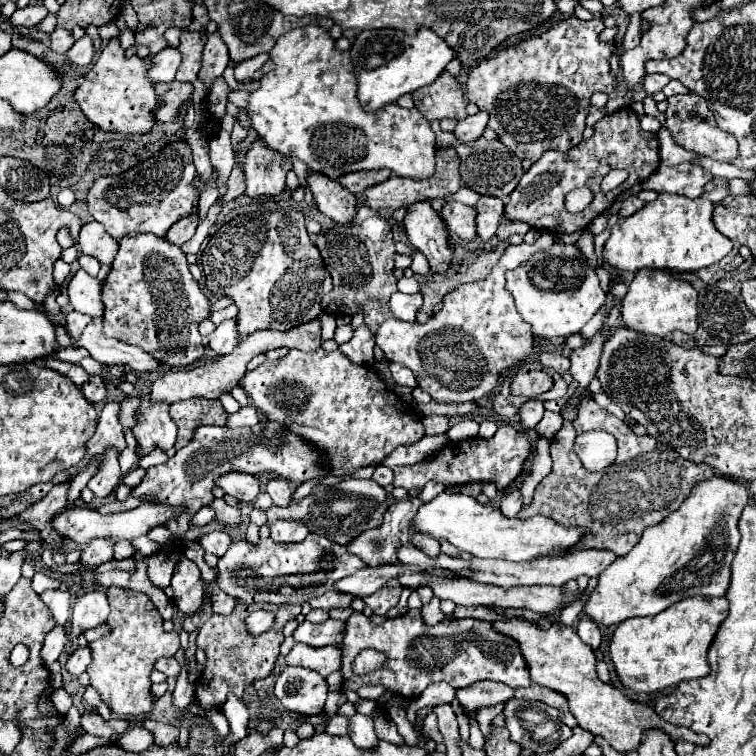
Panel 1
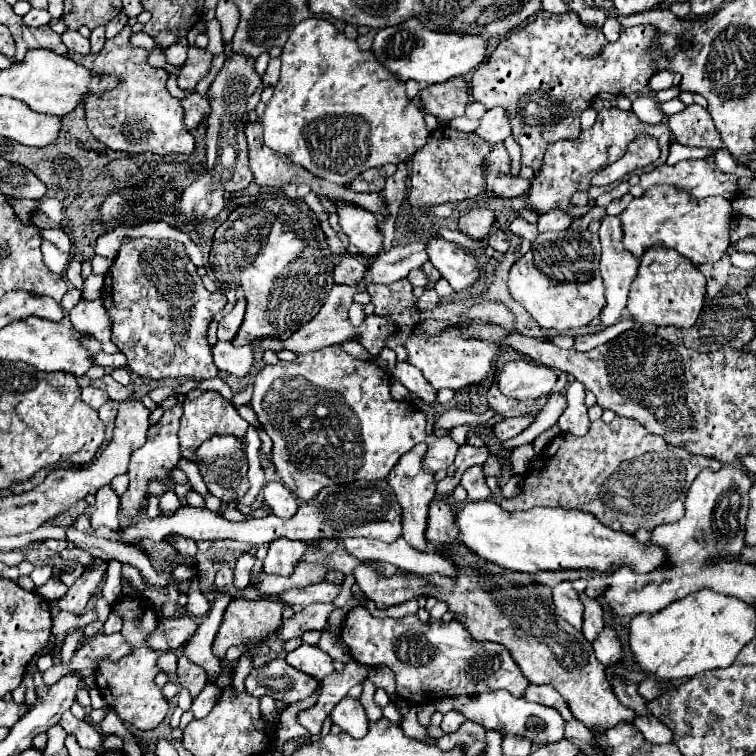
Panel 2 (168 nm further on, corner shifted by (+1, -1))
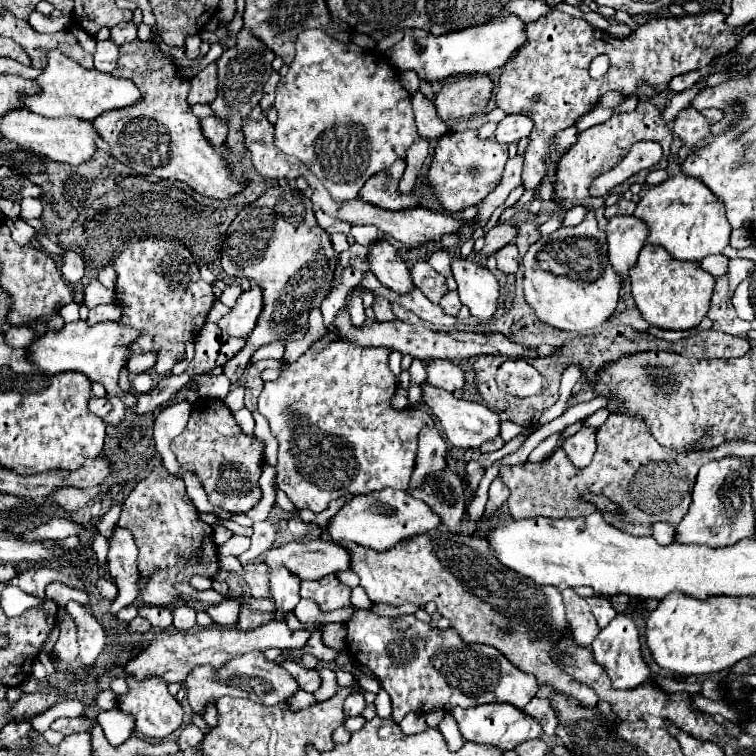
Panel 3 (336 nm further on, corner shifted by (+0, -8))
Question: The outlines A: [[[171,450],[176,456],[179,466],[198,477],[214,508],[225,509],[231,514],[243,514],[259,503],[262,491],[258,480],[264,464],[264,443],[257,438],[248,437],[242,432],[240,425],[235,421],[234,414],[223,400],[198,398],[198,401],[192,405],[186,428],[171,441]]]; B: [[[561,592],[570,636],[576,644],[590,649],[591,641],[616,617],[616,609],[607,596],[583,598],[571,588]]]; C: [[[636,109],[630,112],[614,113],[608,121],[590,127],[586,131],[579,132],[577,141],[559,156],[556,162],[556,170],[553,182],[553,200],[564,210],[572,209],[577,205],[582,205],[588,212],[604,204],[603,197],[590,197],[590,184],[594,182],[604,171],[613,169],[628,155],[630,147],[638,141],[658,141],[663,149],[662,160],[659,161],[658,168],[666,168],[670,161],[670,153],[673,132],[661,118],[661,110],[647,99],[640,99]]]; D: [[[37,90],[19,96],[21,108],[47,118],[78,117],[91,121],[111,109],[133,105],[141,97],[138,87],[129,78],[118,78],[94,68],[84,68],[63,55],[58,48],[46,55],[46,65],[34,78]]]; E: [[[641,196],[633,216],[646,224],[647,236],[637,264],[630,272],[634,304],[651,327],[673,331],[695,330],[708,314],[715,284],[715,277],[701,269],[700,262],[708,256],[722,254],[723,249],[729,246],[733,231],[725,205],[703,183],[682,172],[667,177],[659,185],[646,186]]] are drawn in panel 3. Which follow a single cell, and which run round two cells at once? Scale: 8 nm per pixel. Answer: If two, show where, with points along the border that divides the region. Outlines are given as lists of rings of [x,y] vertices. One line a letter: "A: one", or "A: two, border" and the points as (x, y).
A: one
B: two, border (587, 598), (586, 601), (589, 609), (600, 630)
C: one
D: one
E: two, border (644, 243), (660, 245), (675, 258), (699, 264)

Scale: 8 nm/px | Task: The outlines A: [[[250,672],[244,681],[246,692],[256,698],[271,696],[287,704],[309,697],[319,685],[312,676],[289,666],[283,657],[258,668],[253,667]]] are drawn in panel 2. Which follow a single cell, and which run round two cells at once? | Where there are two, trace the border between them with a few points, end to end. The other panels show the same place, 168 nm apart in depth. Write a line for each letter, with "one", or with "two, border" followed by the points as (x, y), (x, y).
A: one

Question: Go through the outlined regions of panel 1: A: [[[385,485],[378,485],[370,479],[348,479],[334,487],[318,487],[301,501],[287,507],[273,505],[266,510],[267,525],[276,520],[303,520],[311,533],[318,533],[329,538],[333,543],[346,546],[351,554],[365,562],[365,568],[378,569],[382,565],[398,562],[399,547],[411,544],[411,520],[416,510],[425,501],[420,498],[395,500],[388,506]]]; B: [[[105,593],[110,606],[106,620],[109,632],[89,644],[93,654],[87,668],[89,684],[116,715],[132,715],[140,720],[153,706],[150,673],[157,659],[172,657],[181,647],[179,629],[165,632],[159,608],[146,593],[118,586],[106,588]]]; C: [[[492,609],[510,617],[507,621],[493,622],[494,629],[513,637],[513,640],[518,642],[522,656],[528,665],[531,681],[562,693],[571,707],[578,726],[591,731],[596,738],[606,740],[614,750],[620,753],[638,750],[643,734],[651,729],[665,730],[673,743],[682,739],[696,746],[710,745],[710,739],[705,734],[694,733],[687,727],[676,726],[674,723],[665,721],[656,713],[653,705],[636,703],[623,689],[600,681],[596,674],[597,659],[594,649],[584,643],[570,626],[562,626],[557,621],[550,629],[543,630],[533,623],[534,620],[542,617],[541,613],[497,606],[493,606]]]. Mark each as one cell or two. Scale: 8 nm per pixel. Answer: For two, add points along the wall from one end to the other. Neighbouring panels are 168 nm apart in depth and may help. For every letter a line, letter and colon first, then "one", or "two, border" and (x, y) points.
A: two, border (389, 506), (383, 513), (381, 522), (376, 527), (360, 532), (345, 545)
B: one
C: one

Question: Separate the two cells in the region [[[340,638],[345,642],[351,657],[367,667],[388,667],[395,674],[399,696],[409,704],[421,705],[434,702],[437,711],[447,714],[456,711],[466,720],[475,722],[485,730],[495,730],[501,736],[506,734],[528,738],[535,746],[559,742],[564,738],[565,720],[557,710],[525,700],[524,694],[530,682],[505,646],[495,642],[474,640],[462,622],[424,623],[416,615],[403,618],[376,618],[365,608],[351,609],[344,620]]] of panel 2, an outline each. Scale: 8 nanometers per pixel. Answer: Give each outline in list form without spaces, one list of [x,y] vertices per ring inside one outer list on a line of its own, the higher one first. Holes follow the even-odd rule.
[[[360,607],[347,613],[340,638],[352,659],[361,665],[391,669],[396,678],[396,694],[413,705],[502,689],[513,697],[522,698],[530,684],[505,646],[474,640],[456,619],[430,624],[421,622],[416,615],[376,618]]]
[[[494,690],[473,696],[452,696],[435,701],[437,711],[441,714],[447,714],[449,711],[456,711],[464,716],[466,720],[475,722],[485,728],[485,730],[495,730],[501,736],[506,734],[517,735],[517,737],[528,738],[533,741],[535,746],[554,742],[559,742],[564,738],[565,720],[559,715],[557,710],[529,702],[524,697],[513,697],[508,690]]]

